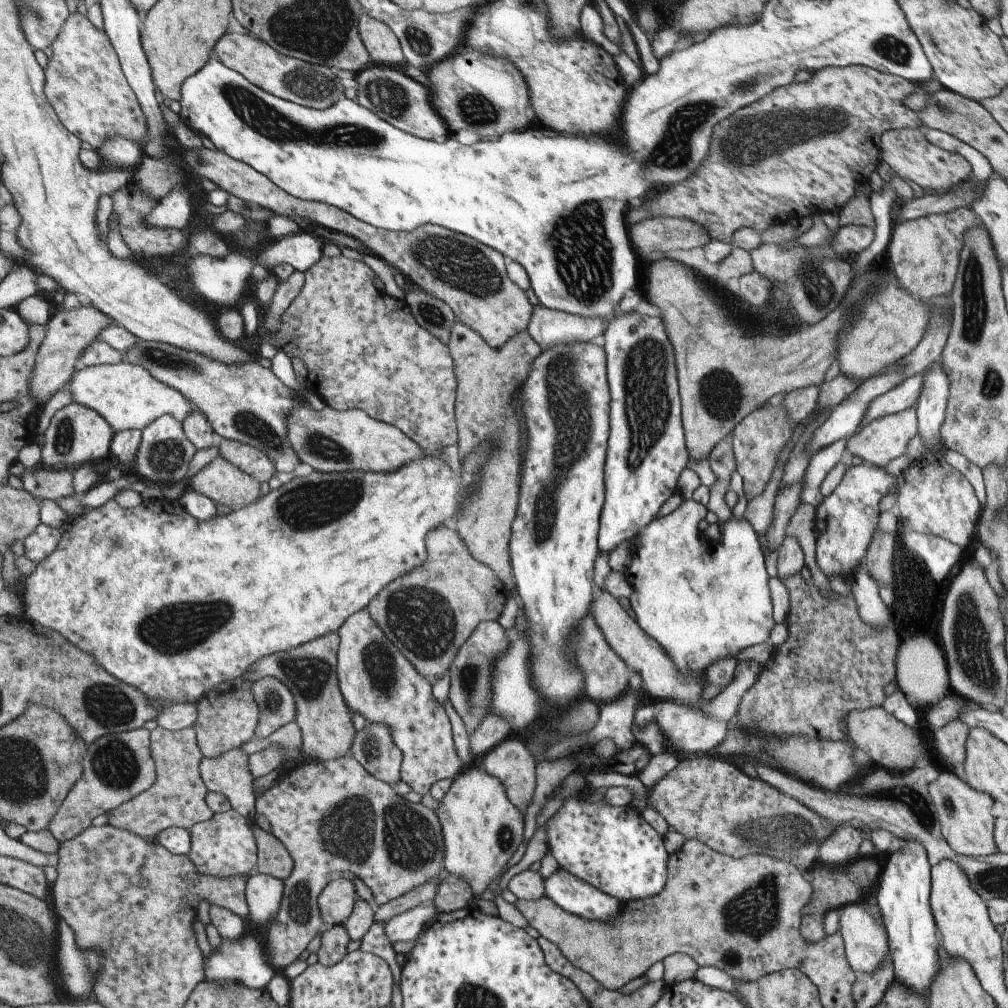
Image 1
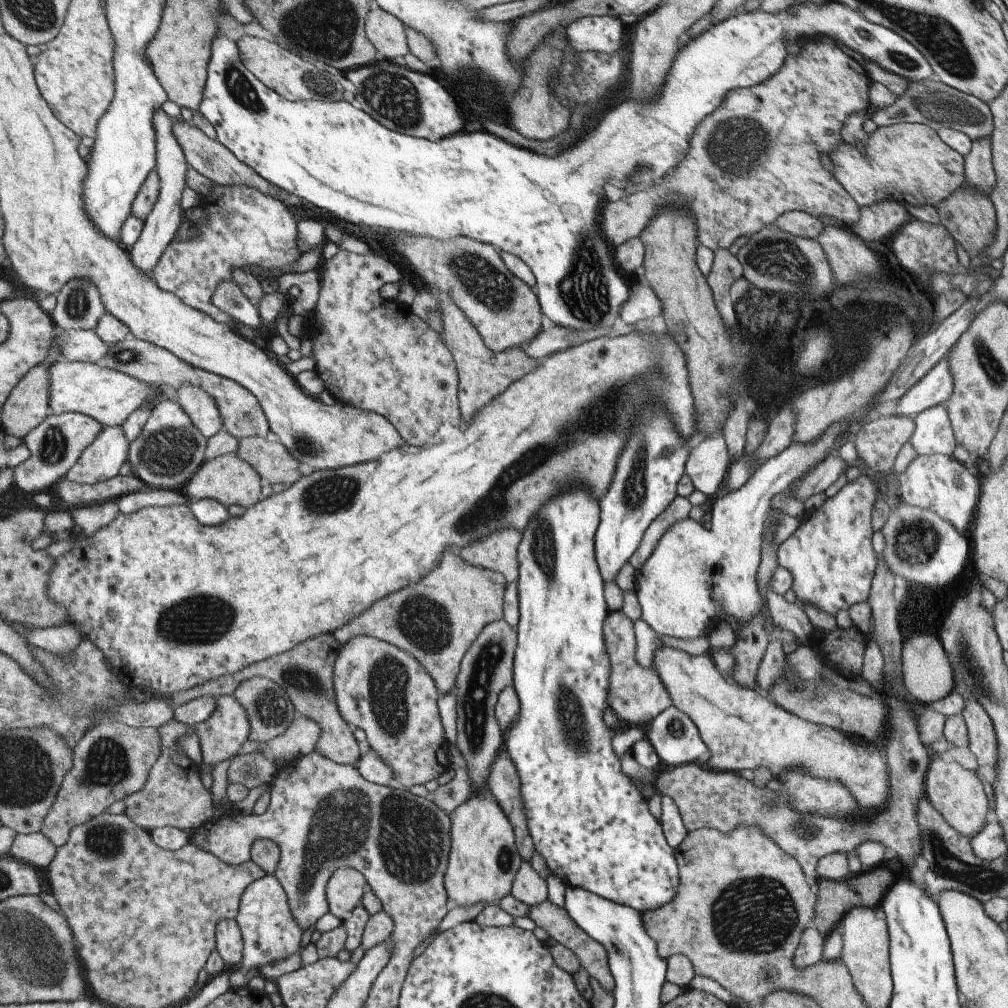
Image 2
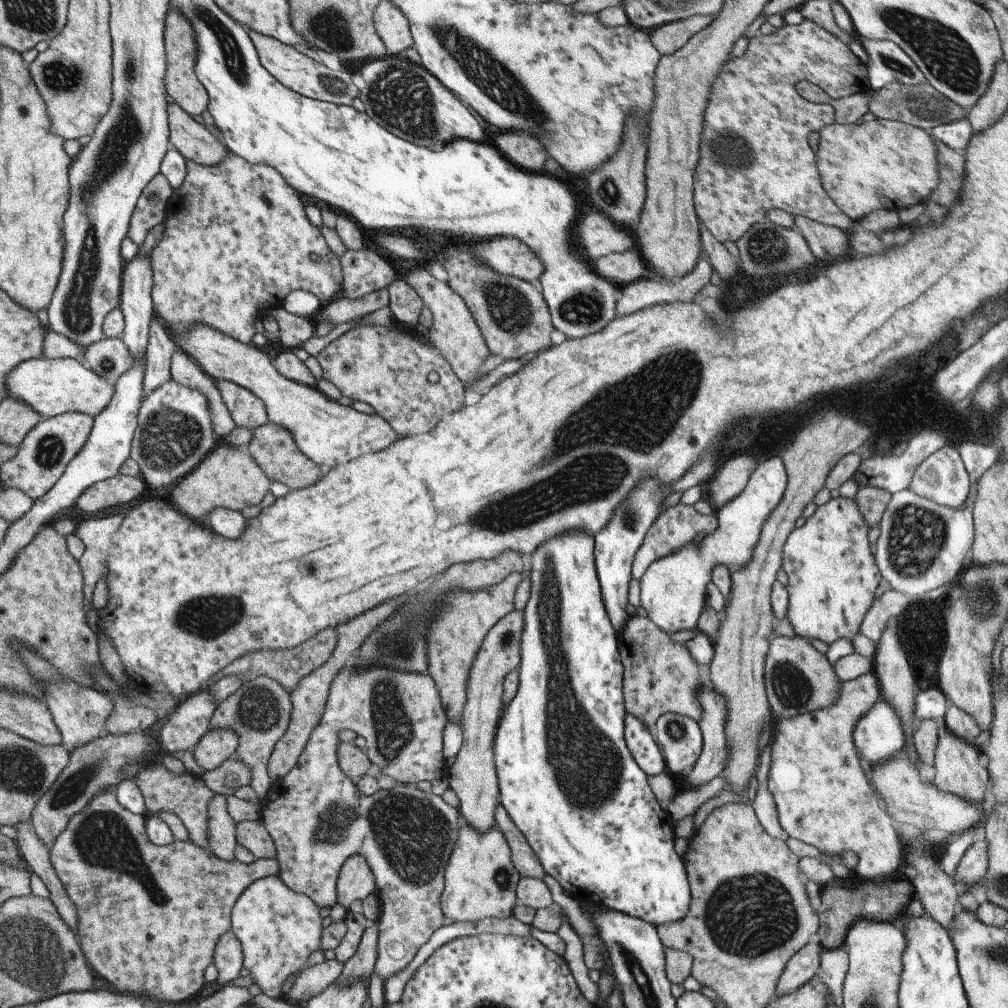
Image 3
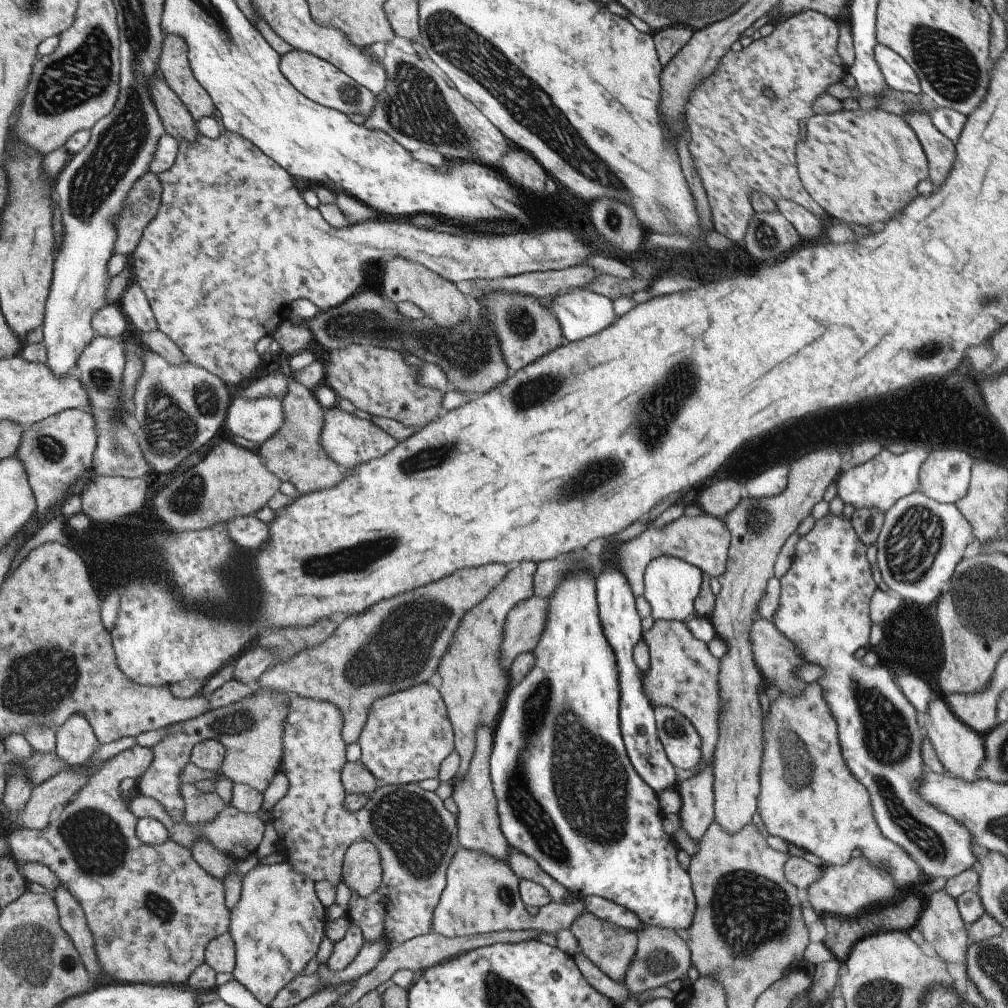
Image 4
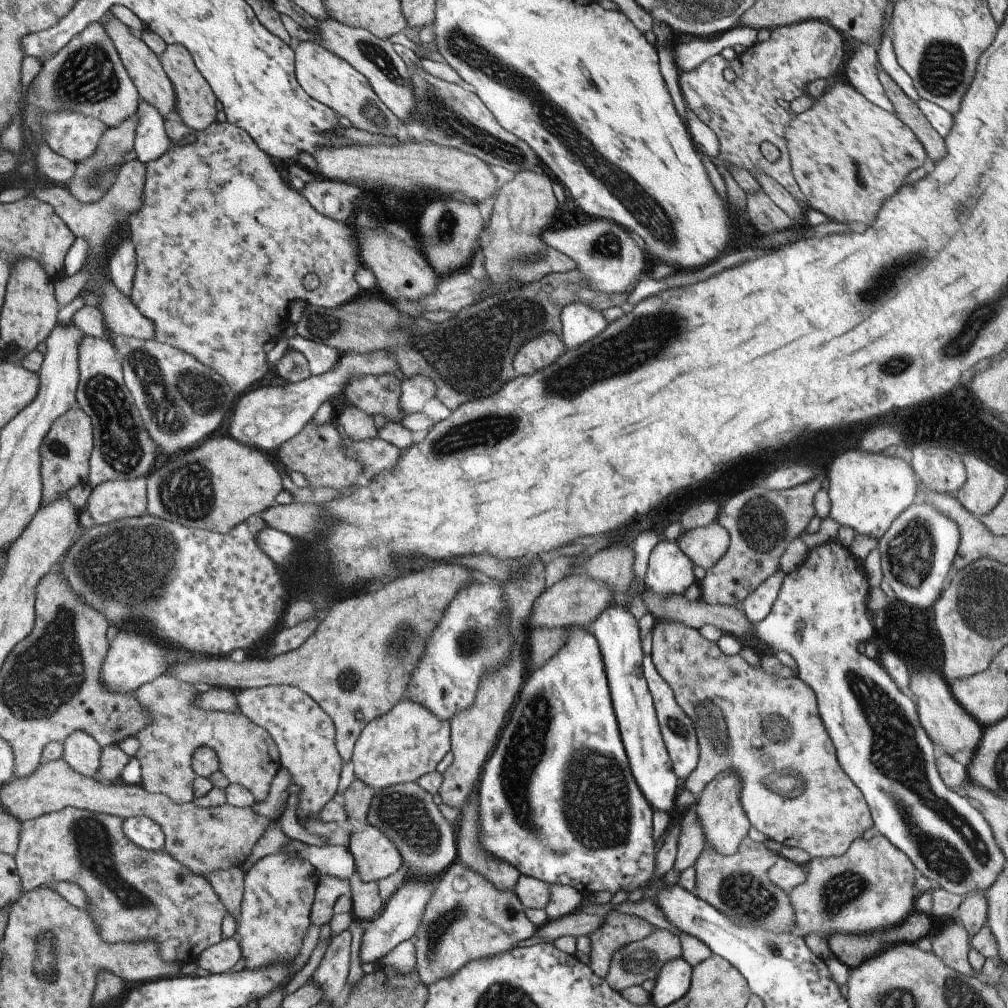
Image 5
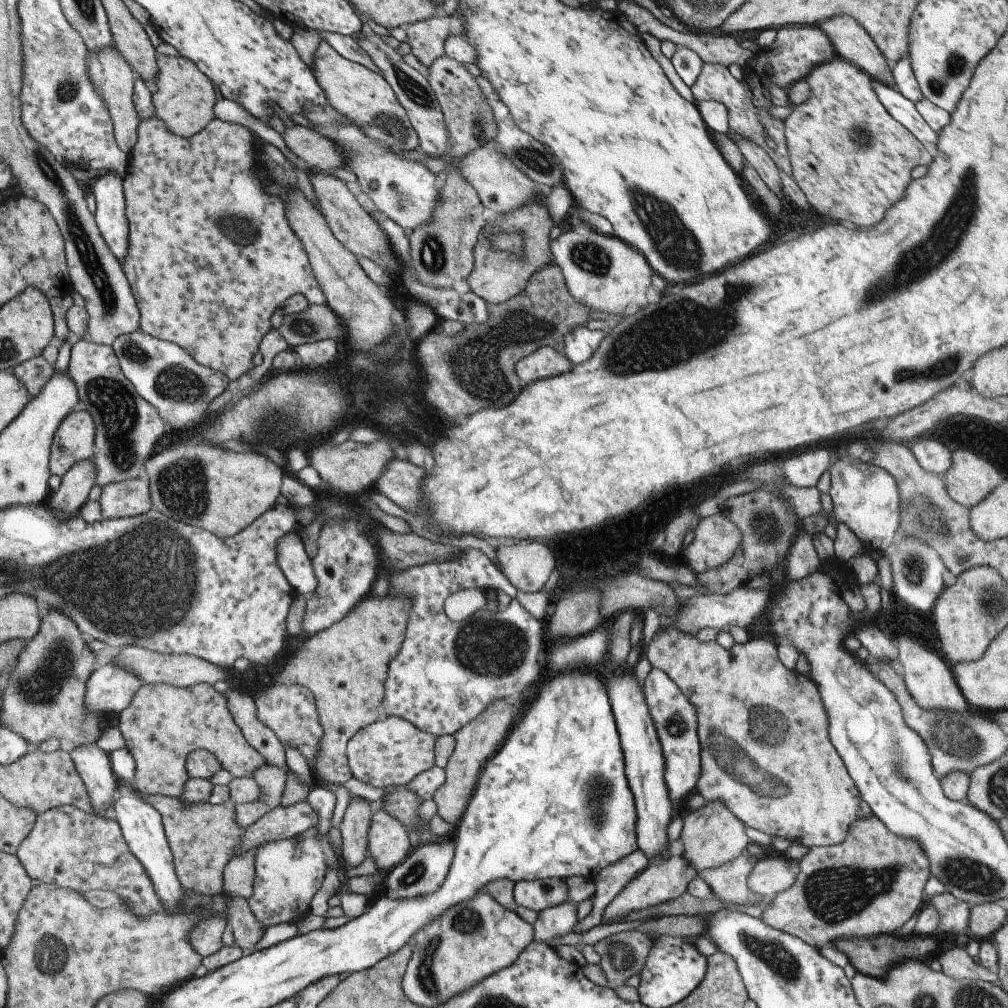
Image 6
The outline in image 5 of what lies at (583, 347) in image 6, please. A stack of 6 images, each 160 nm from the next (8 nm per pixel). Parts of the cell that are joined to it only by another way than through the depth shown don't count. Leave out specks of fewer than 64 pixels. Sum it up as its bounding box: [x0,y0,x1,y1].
[559,301,609,348]

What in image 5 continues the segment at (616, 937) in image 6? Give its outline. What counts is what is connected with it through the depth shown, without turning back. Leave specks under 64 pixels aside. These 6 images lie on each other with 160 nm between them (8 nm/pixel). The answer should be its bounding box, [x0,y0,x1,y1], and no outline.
[604,928,682,993]

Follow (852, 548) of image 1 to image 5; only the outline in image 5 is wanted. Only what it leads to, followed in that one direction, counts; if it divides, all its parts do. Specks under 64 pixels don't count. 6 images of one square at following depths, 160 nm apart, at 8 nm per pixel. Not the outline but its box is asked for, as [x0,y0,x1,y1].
[752,540,1003,898]

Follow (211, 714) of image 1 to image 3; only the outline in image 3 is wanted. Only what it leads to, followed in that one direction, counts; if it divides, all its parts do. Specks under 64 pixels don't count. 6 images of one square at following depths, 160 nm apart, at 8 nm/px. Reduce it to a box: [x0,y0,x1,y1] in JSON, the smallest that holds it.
[192,728,238,771]

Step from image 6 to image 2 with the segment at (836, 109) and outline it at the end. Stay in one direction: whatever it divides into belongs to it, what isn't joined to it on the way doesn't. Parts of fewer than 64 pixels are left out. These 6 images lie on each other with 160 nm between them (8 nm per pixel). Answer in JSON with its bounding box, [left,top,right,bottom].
[829,123,964,207]

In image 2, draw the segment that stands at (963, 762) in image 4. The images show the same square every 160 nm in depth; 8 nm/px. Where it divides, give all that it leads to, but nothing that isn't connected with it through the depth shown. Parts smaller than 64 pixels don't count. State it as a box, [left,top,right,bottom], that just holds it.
[923,757,990,839]

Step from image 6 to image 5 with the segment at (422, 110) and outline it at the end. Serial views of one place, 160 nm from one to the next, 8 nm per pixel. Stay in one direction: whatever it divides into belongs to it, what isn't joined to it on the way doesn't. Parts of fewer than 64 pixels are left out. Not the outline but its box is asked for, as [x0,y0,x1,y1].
[280,15,416,121]

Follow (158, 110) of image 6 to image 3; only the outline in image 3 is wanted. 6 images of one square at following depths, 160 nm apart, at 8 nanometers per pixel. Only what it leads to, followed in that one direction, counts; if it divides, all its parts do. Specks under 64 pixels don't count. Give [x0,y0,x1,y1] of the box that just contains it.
[164,9,208,116]

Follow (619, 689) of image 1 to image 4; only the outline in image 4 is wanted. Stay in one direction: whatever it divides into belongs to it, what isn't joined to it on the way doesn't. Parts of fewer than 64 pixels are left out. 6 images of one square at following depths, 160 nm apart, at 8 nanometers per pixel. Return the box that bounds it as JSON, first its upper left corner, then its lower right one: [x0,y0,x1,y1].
[640,621,719,782]

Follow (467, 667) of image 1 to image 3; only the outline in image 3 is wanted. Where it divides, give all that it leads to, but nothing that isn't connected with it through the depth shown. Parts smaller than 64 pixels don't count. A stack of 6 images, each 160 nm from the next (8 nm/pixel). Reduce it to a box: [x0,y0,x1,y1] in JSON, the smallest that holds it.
[444,612,522,832]

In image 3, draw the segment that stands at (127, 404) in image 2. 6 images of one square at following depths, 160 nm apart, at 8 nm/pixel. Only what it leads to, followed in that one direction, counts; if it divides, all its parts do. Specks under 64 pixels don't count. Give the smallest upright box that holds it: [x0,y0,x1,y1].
[4,356,114,419]

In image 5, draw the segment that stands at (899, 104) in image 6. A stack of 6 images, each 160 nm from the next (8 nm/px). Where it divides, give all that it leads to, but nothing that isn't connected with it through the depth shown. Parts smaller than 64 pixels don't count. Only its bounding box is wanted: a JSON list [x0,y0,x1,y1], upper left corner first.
[845,43,894,114]

